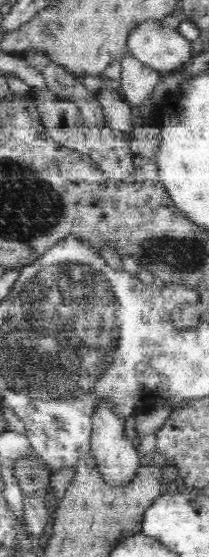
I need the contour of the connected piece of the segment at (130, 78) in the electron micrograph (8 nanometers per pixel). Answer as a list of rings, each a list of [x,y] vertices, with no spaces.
[[[127,53],[121,62],[120,94],[123,99],[139,107],[151,96],[162,73]]]

